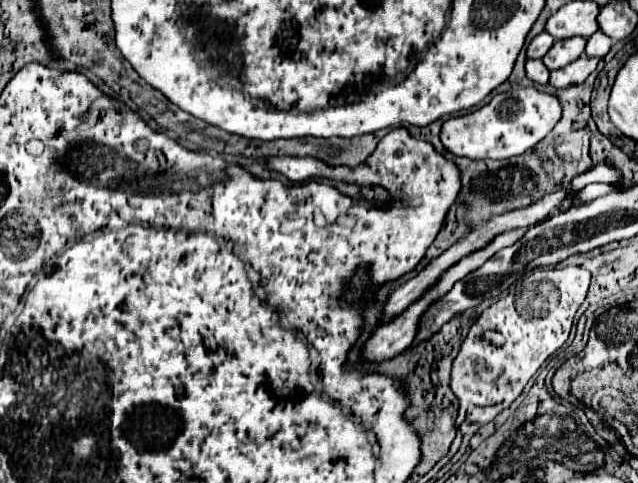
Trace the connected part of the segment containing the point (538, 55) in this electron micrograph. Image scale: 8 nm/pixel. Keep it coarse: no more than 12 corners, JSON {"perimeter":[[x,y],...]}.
{"perimeter":[[546,31],[528,47],[528,59],[542,59],[554,39]]}

